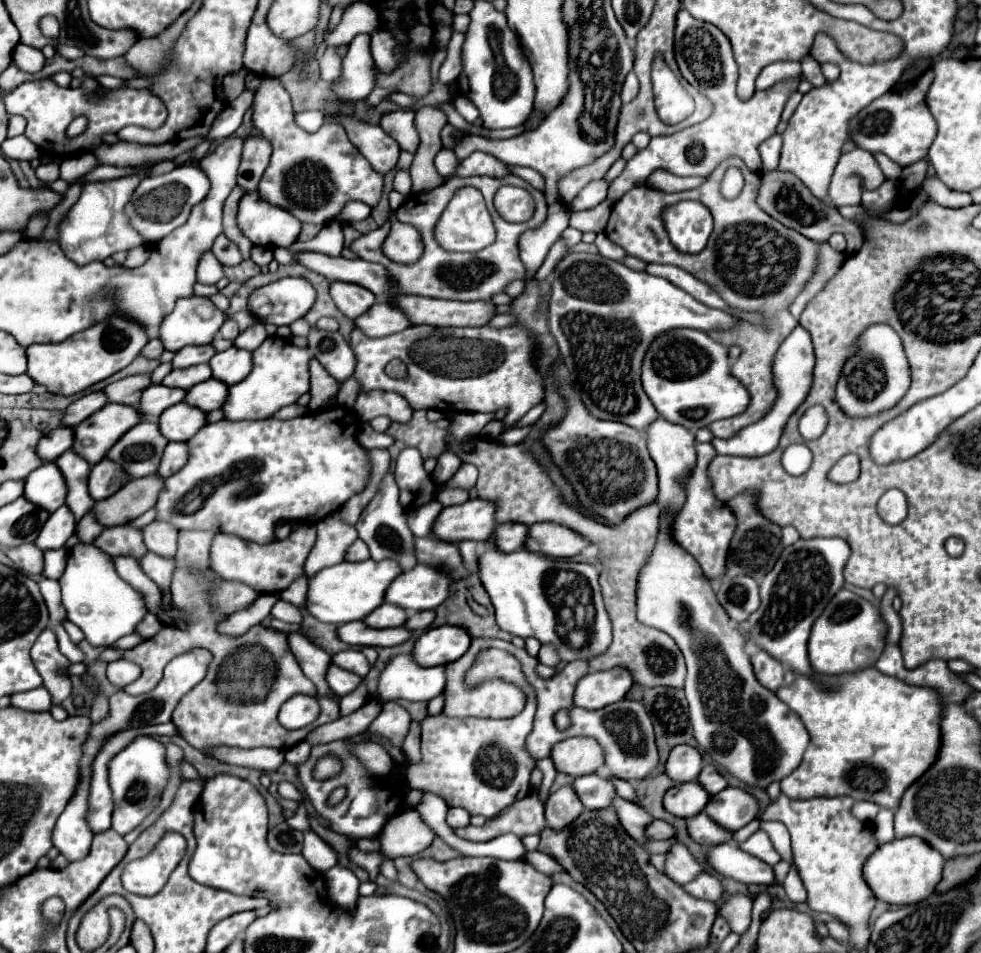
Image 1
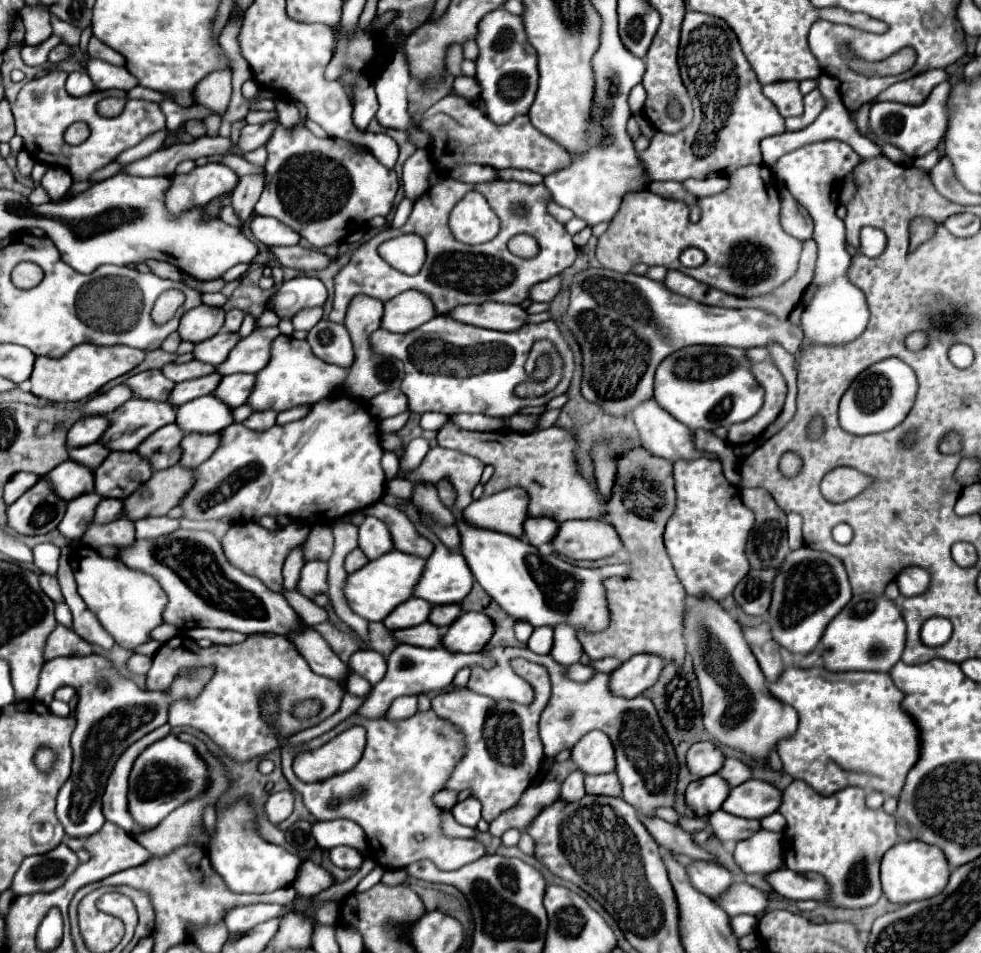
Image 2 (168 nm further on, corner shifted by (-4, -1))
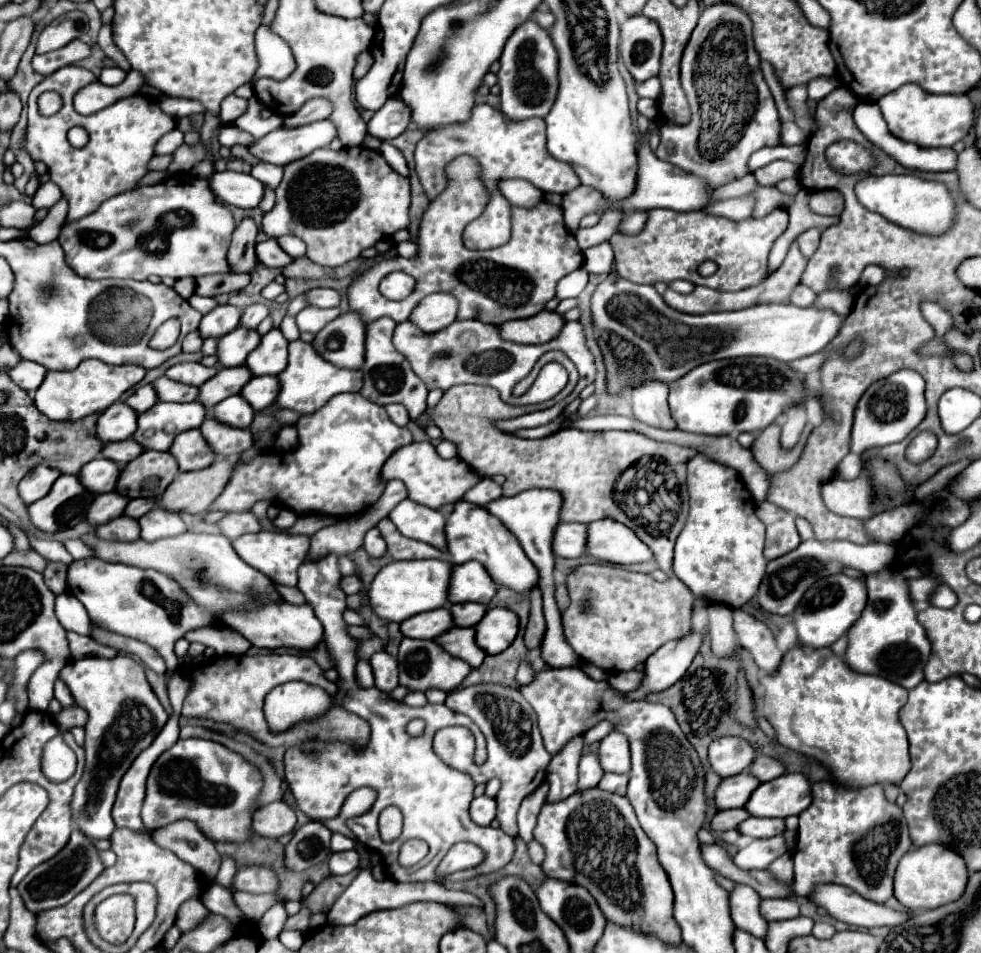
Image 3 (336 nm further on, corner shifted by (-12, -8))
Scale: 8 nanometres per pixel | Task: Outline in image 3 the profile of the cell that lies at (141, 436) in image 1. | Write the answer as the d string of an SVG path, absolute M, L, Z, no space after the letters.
M198 429L184 431L180 433L168 453L176 459L180 471L194 471L194 469L204 469L214 463L214 453L206 445L202 433Z

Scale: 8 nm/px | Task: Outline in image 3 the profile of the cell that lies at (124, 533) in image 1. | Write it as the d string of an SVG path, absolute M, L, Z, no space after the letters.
M116 517L106 525L96 527L98 539L112 539L112 541L136 541L140 539L140 525L136 519L130 517Z

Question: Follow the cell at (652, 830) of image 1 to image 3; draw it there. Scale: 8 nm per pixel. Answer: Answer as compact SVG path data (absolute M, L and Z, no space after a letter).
M728 809L728 811L718 811L714 815L714 819L710 821L710 829L714 833L722 833L728 829L736 829L744 819L748 819L750 815L744 809Z

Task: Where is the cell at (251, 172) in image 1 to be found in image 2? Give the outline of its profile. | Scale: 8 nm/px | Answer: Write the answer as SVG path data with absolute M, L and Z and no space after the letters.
M242 176L232 192L232 208L240 224L246 224L254 214L254 204L264 188L264 176Z

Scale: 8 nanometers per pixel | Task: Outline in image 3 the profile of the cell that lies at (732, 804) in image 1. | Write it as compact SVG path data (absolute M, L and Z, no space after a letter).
M800 773L782 775L758 785L744 809L752 817L790 817L802 813L812 803L810 781Z

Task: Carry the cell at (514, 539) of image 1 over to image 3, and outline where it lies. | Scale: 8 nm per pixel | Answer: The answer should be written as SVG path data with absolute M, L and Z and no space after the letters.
M560 523L556 527L556 539L552 539L552 551L558 557L580 557L586 553L586 525Z

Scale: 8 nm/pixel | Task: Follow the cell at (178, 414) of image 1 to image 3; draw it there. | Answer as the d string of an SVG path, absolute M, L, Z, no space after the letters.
M232 395L220 401L216 407L208 411L208 415L212 415L212 419L220 419L220 423L228 423L230 427L242 427L242 429L250 429L254 419L252 407L240 395Z

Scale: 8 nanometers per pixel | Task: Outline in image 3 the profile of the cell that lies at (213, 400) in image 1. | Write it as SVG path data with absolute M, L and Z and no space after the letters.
M264 375L264 377L252 377L250 383L242 387L240 395L252 405L254 411L262 411L274 403L278 389L280 387L276 377Z

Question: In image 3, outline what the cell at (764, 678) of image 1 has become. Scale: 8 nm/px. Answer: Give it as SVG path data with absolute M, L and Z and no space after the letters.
M734 611L734 631L740 645L752 653L762 673L770 675L776 671L776 667L780 667L782 651L776 647L772 631L762 621L750 617L748 613Z

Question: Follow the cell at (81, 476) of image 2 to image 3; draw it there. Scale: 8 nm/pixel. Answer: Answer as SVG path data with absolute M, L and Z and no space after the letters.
M96 457L92 463L86 463L80 469L78 479L80 483L84 483L84 487L88 487L88 491L92 491L92 495L100 495L114 491L118 475L120 475L120 467L114 461Z

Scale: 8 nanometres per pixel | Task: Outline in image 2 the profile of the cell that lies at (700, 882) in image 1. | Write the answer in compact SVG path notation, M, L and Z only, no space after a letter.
M740 882L740 884L734 884L724 894L724 900L716 900L716 904L720 904L728 916L738 916L738 914L756 916L766 910L768 896L762 890L758 890L746 882Z

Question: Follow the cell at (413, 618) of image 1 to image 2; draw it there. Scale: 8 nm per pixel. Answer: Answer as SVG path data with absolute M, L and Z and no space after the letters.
M444 604L444 606L434 606L430 614L430 622L436 626L450 626L456 618L460 618L462 606L460 604Z

